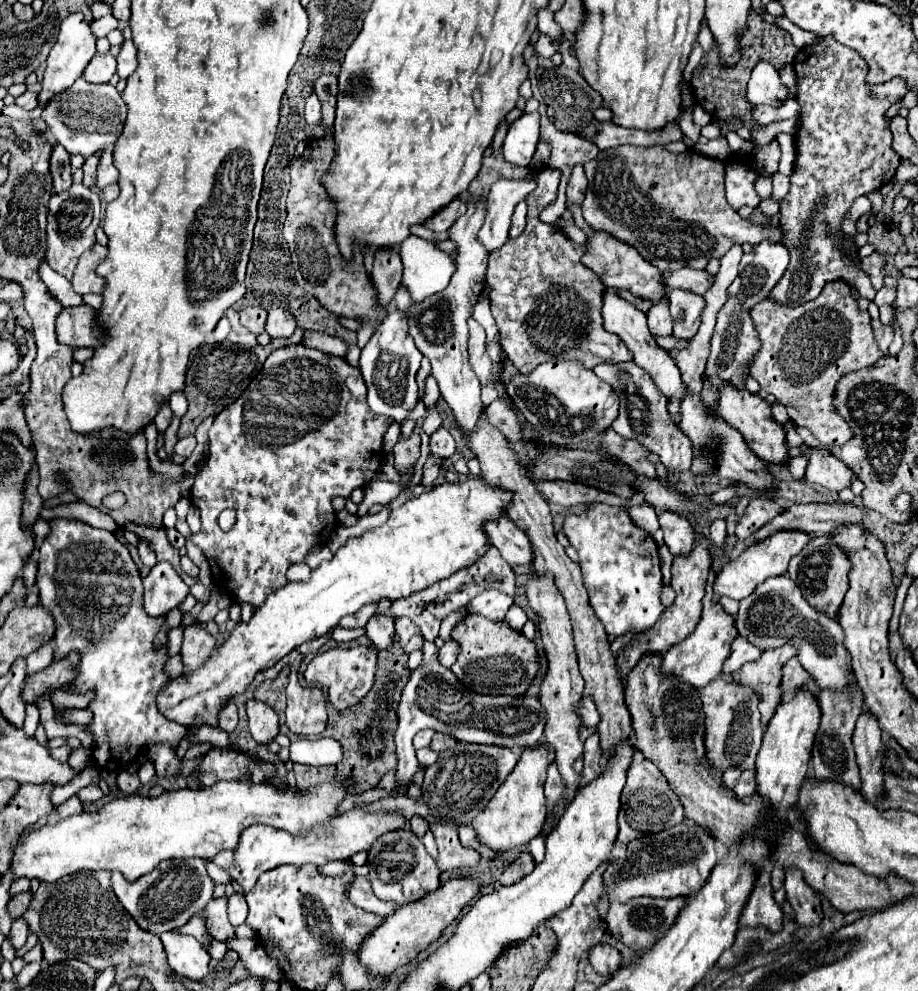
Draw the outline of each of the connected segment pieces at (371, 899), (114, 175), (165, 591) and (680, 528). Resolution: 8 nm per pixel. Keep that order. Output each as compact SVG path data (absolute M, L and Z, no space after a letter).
M355 876L355 880L347 886L347 896L349 900L353 900L359 908L367 910L367 912L373 912L373 914L379 914L379 916L389 916L395 906L389 904L389 902L381 902L373 890L371 890L371 884L367 878L363 876Z
M105 148L101 162L97 166L97 188L105 188L109 184L115 184L119 180L119 172L113 166L113 150Z
M157 562L143 578L145 610L149 616L161 616L179 606L189 594L189 586L167 562Z
M661 512L659 514L661 530L665 532L665 544L669 546L673 556L687 554L695 542L695 530L691 522L677 512Z

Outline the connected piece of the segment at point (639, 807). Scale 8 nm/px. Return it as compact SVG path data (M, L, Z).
M643 760L641 764L631 764L627 772L627 784L621 794L621 810L619 810L619 840L623 844L639 838L639 834L655 834L665 828L671 828L683 820L683 806L675 792L669 788L667 778L659 772L659 768L651 760Z

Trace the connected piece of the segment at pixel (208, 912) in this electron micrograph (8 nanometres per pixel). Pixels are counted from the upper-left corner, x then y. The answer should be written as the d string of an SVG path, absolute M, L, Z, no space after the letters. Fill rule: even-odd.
M227 896L211 898L201 912L205 916L205 926L209 934L213 934L213 938L225 942L233 936L233 926L227 918Z

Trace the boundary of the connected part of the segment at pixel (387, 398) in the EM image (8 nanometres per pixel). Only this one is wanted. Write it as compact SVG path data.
M391 310L389 316L377 326L371 340L365 344L359 358L359 370L369 390L367 402L373 412L389 416L395 422L403 422L413 412L419 400L419 386L415 382L415 374L419 370L421 358L423 354L417 350L413 338L409 336L403 314Z

